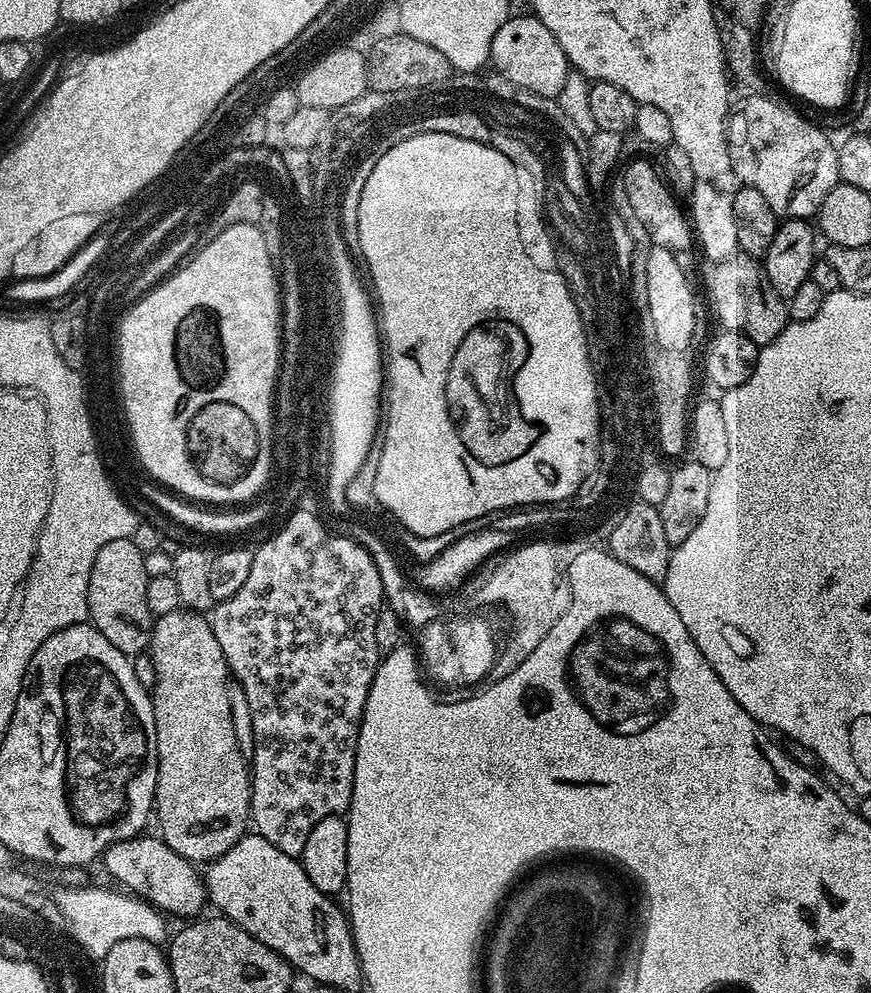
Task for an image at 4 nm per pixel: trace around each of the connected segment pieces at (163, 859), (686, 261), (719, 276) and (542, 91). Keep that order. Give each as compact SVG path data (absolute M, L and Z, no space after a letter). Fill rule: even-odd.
M141 834L129 840L114 842L104 851L102 857L105 870L121 884L117 884L121 889L151 904L161 913L169 917L199 917L203 913L200 911L204 904L206 908L206 889L203 875L199 871L196 873L197 865L170 850L170 846L166 846L166 842L159 835L148 835Z
M632 160L623 165L622 179L626 188L626 198L643 226L646 226L648 237L658 248L670 250L678 258L678 266L689 274L695 273L696 260L692 257L694 248L694 232L690 227L689 217L680 209L681 201L677 199L668 187L663 175L648 160ZM680 203L680 204L679 204Z
M737 254L731 260L719 261L715 268L716 273L708 284L708 300L717 318L724 323L721 325L727 331L741 332L758 346L774 342L774 338L778 338L778 334L782 334L782 330L790 323L790 317L787 303L770 291L761 261Z
M532 14L513 15L498 30L498 34L494 34L490 64L510 82L522 86L522 90L530 90L538 98L559 97L570 71L568 56L562 46L558 46L554 34L550 34L550 30L546 30L546 26L542 26L542 22Z

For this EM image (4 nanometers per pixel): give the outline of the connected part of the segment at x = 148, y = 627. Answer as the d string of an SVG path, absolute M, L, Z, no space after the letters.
M118 538L118 542L106 542L94 558L94 570L90 570L88 591L88 620L97 628L102 638L118 646L129 658L149 647L152 639L154 611L148 605L148 564L146 556L134 546L131 538Z

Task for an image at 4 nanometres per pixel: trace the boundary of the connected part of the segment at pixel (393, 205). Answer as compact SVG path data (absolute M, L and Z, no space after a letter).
M423 132L417 136L406 138L399 142L399 148L387 158L378 158L378 166L370 170L370 178L366 178L366 186L362 186L362 198L358 202L358 238L362 246L362 254L366 258L366 266L372 275L372 286L376 290L378 305L378 327L382 333L382 348L386 353L386 415L383 417L384 441L381 457L378 463L377 477L374 478L374 498L397 520L399 527L415 535L432 536L443 534L454 526L474 518L482 518L491 512L520 509L526 500L556 500L556 496L568 496L576 484L580 484L580 476L592 468L592 444L596 444L596 400L592 400L592 376L588 376L588 360L584 355L588 352L588 342L585 317L580 315L575 306L566 281L556 270L539 268L530 262L526 250L522 250L522 238L518 238L518 182L514 166L498 150L489 144L466 142L466 138L454 138L454 134L434 134Z

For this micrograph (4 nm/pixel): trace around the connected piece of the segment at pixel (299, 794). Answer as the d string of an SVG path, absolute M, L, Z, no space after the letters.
M296 510L292 513L293 516L260 549L257 547L253 551L250 575L246 577L246 582L238 589L238 594L219 601L212 608L207 622L214 630L214 638L218 638L218 646L222 646L229 673L234 677L235 683L242 686L246 702L250 702L250 718L254 718L254 754L250 757L251 827L255 835L266 838L270 846L278 846L282 854L298 858L306 846L306 838L310 838L310 830L318 826L322 818L344 816L352 804L360 723L364 717L366 698L370 694L376 668L382 659L378 642L374 642L374 622L378 622L378 614L381 608L385 607L385 602L382 578L378 578L378 566L361 544L357 544L351 535L335 536L334 533L328 532L329 525L320 520L312 520L310 510Z

